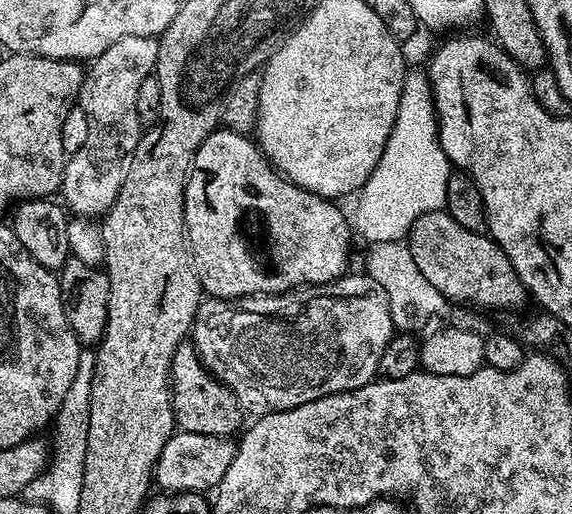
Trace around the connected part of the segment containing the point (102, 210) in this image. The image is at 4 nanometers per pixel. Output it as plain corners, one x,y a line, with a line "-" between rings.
123,37
120,41
113,42
100,56
91,60
86,69
77,104
80,109
83,107
83,112
87,115
87,137
75,153
73,151
70,153
63,171
61,189
62,203
76,217
106,216
125,182
125,174
129,174
129,166
133,162
133,154
137,150
141,135
141,125
137,118
137,90
141,82
145,82
145,78
154,73
158,49
159,42
156,37

